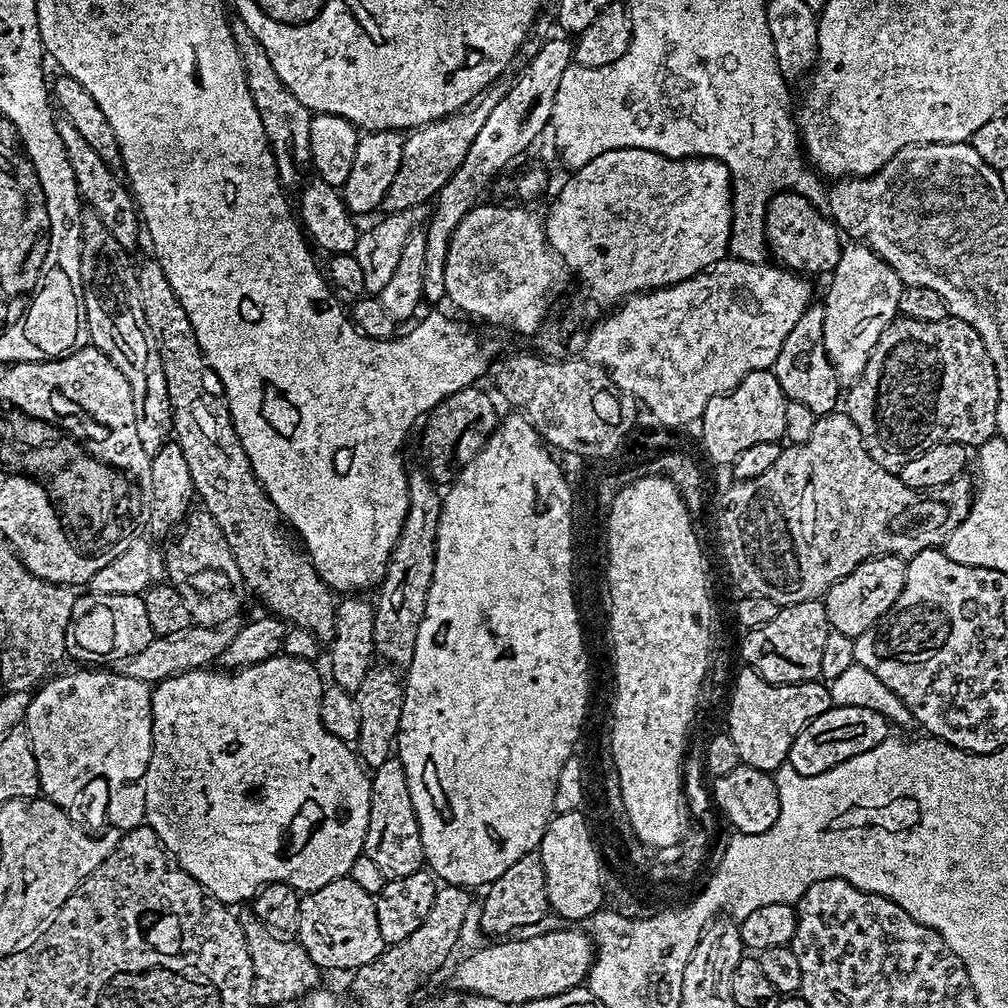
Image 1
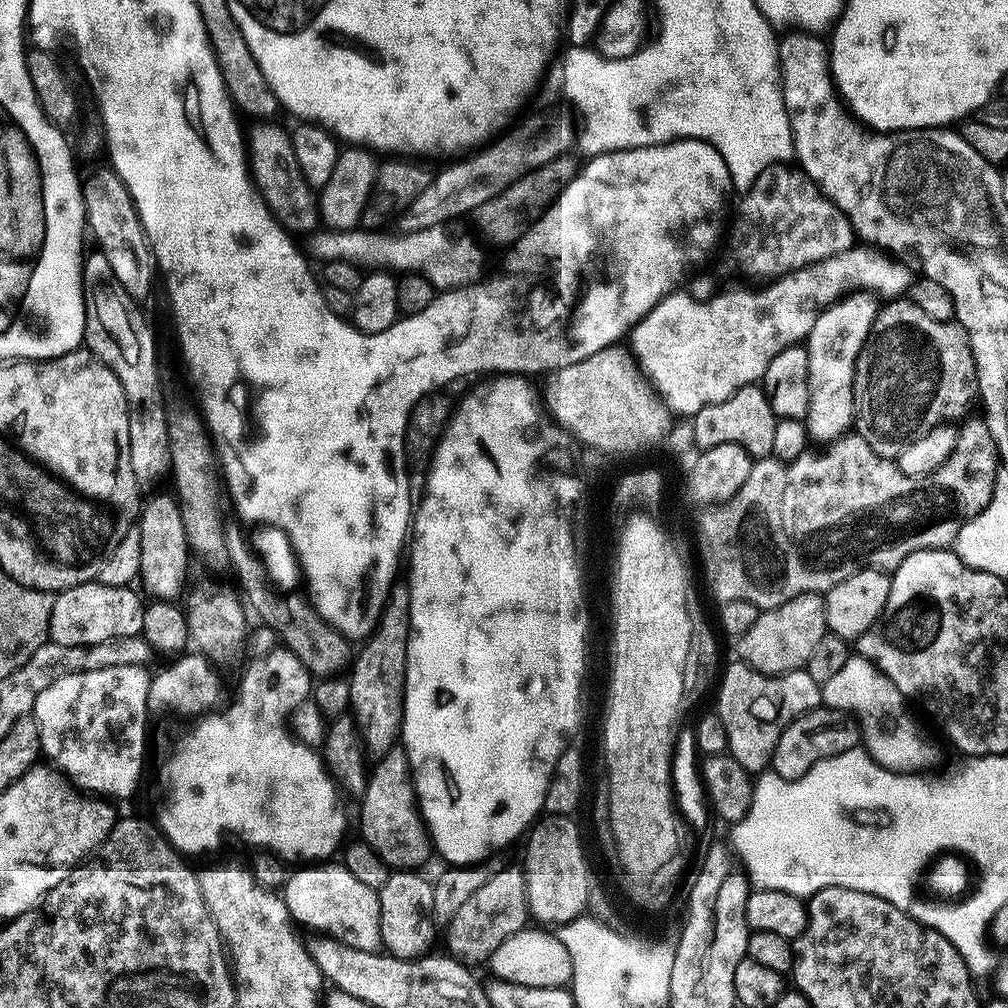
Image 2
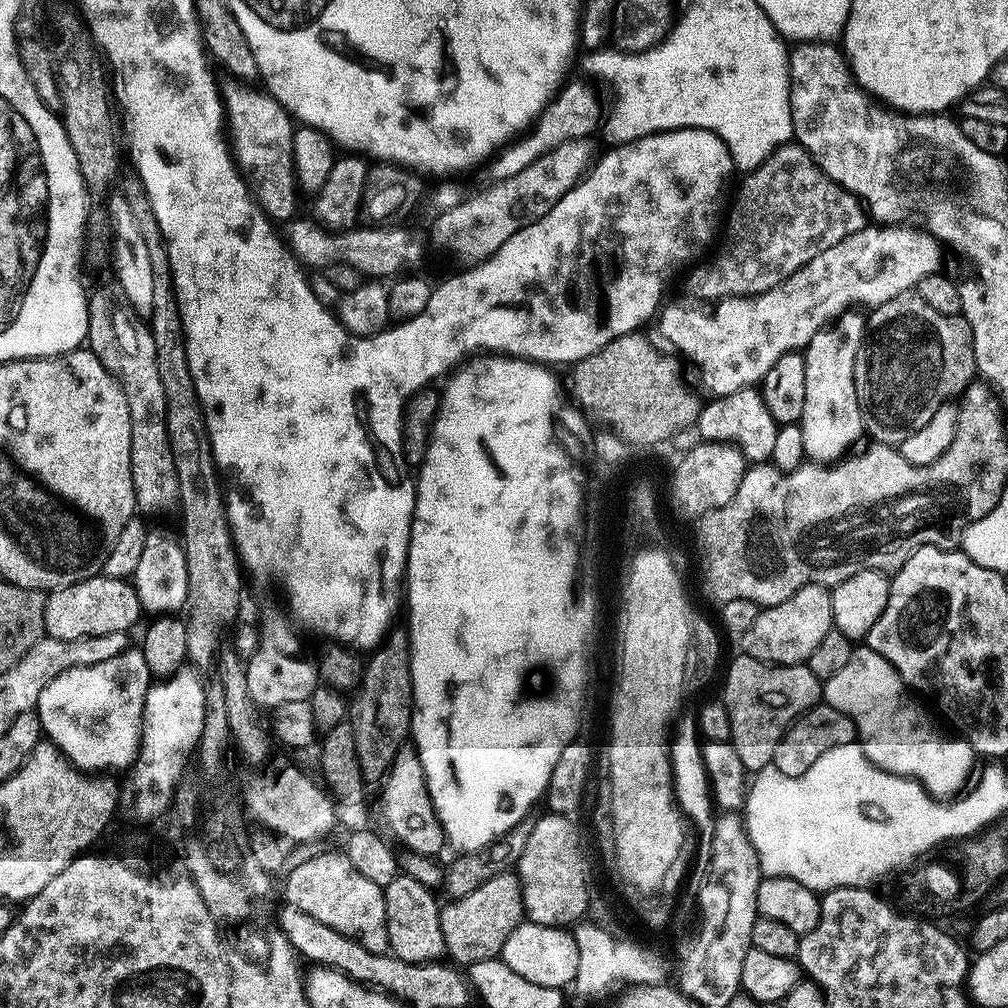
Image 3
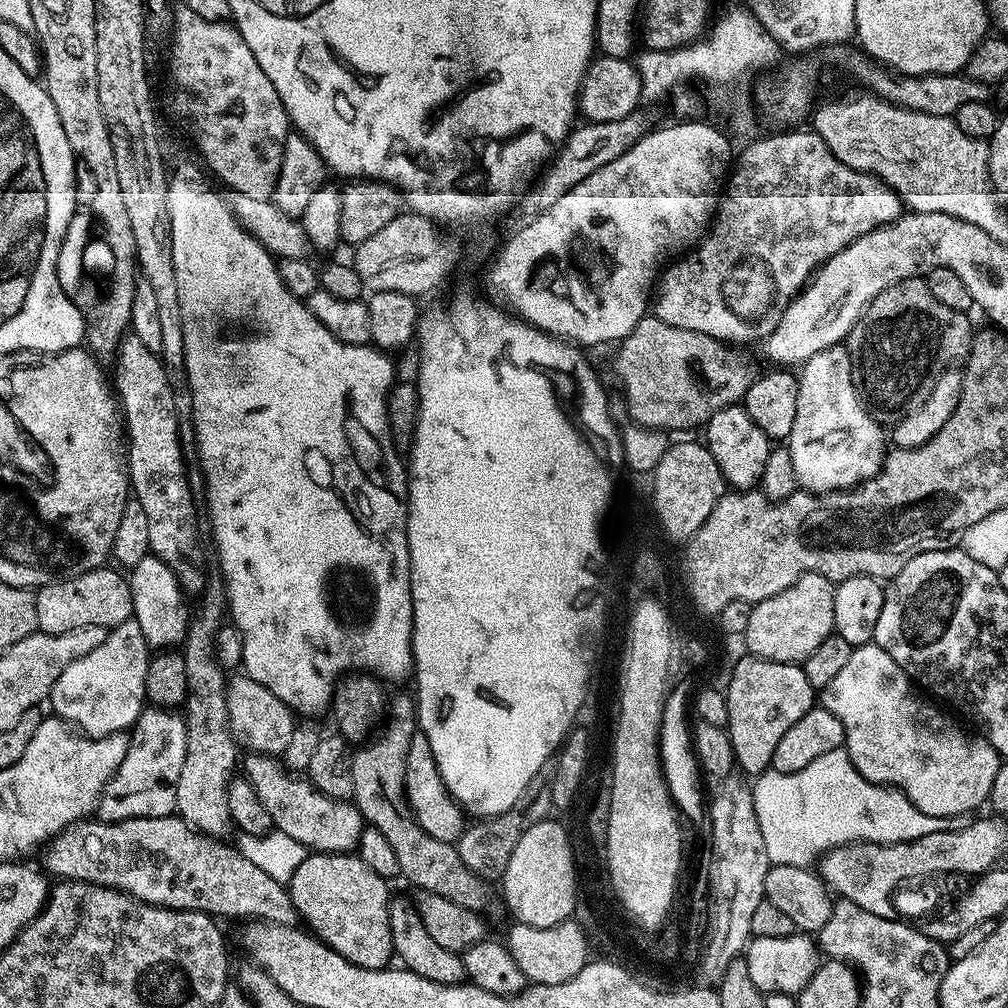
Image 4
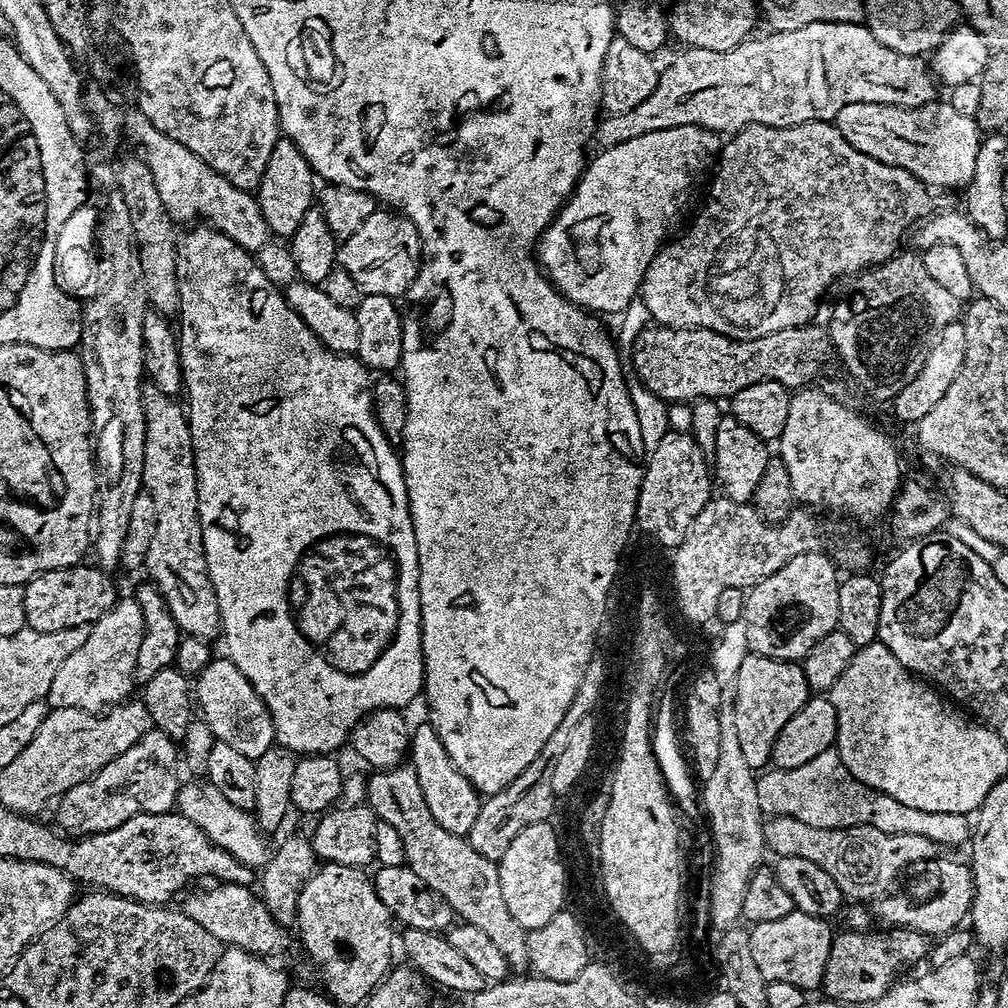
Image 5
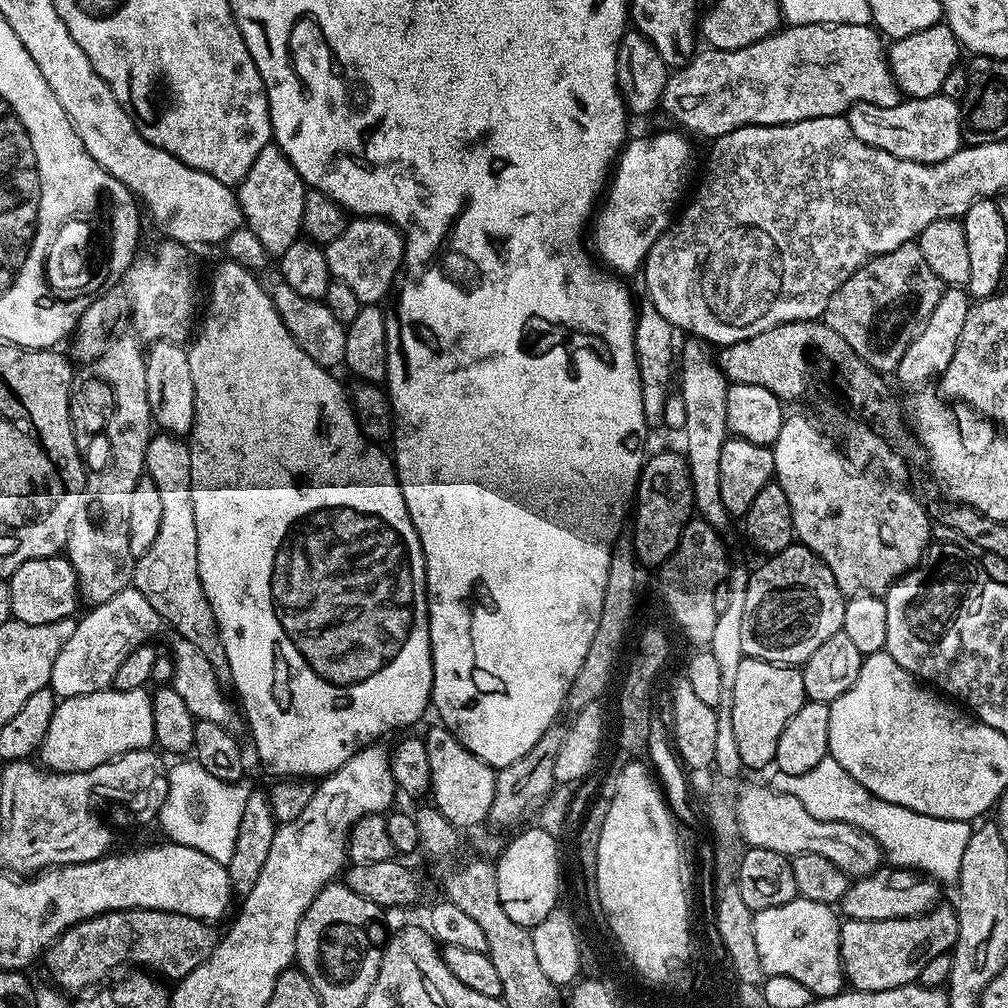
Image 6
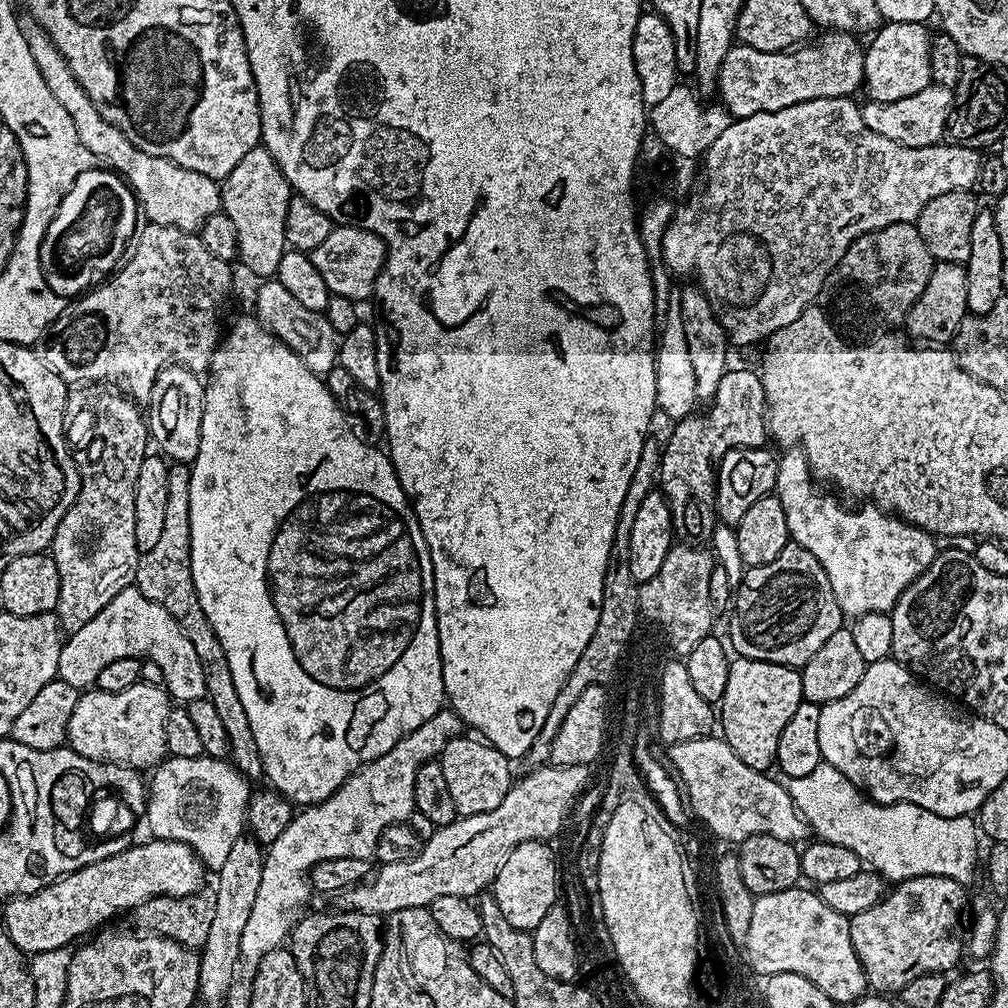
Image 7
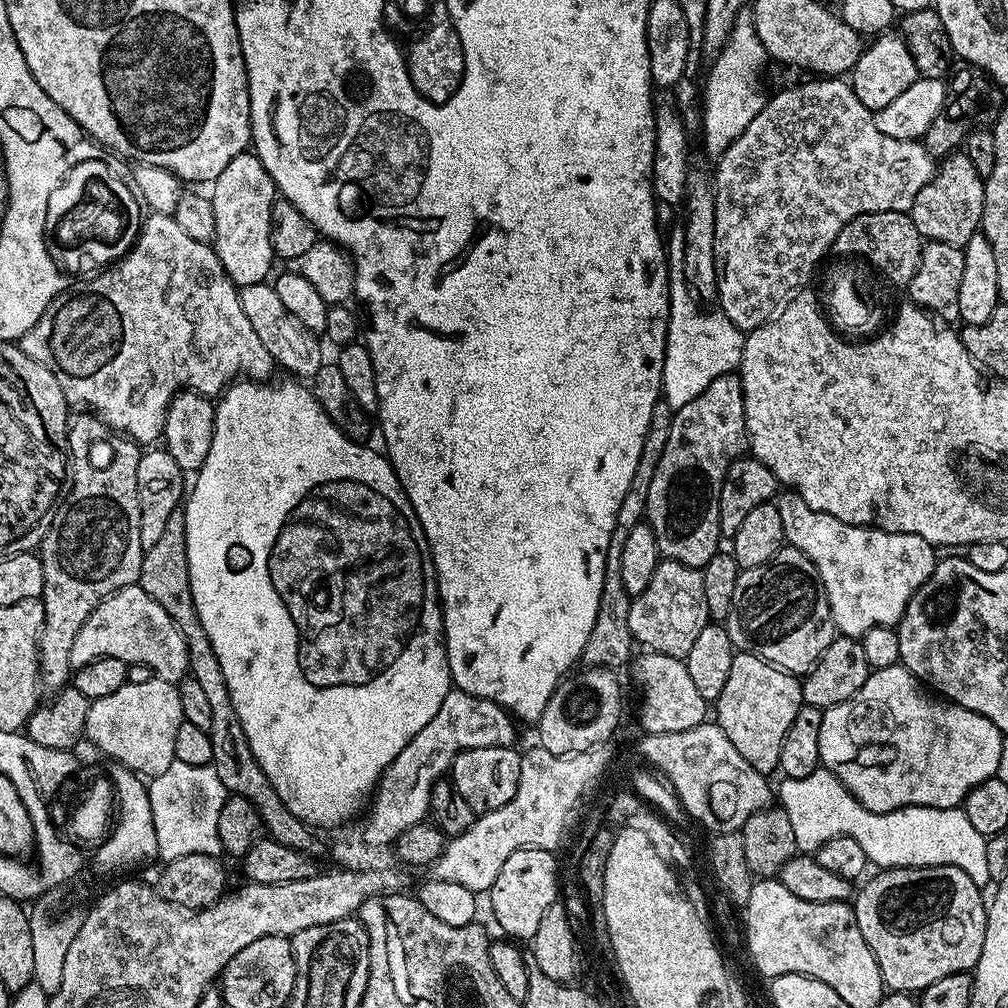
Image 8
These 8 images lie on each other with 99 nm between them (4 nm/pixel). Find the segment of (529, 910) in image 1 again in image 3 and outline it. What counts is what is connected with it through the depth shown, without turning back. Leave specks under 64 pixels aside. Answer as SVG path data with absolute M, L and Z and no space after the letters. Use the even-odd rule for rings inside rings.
M515 871L498 874L490 878L490 882L478 886L478 890L447 902L449 904L445 903L440 910L444 950L460 966L499 957L506 946L506 938L510 938L510 934L514 934L516 927L525 919L520 877Z

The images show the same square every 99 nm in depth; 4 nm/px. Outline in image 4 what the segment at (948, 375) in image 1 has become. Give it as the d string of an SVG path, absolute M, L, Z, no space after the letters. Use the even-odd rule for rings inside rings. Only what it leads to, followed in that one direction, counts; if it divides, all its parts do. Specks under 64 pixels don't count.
M912 276L882 290L878 298L874 298L864 307L864 313L856 319L850 330L846 347L852 363L852 380L856 384L856 393L860 395L860 401L877 424L897 424L913 408L926 402L930 390L934 388L934 382L947 368L967 361L974 335L974 327L972 328L968 318L968 312L950 310L950 306L942 306L942 302L938 302L938 298L930 294L927 279L918 276Z

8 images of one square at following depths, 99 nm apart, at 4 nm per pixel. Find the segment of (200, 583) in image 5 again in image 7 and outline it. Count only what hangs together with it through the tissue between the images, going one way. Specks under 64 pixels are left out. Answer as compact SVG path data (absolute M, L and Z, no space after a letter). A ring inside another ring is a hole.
M173 463L169 467L170 491L166 498L166 515L162 535L158 543L140 557L136 568L135 587L139 588L150 602L158 602L178 626L182 626L182 634L190 638L194 651L198 653L198 662L202 662L202 670L206 674L206 699L214 702L218 714L226 729L228 739L227 759L249 781L256 782L264 776L262 754L258 754L258 742L254 742L254 730L250 730L250 718L246 718L246 710L238 698L238 690L234 686L234 674L230 674L230 662L226 662L226 650L222 650L222 642L218 642L218 634L210 626L206 614L202 614L202 602L198 602L198 594L194 590L192 577L192 547L190 546L190 478L191 467L187 464Z

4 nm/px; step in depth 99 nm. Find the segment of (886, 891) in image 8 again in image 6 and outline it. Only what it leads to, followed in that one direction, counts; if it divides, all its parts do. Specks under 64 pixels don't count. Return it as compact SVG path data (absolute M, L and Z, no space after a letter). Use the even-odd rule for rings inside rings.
M933 906L921 916L890 918L886 922L858 922L845 919L840 925L840 961L844 967L844 979L855 991L877 992L894 990L903 984L919 981L922 968L932 958L947 953L956 943L958 918L951 907Z

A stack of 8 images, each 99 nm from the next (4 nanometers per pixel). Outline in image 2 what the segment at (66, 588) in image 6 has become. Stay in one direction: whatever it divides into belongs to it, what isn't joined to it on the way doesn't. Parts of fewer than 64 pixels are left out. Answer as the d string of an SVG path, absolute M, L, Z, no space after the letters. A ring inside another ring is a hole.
M99 582L79 584L67 588L65 592L55 593L56 601L50 618L48 633L51 643L58 646L72 646L74 648L90 648L95 644L120 640L124 637L139 637L142 633L142 618L144 617L145 601L140 601L141 593L135 592L135 587L114 588Z

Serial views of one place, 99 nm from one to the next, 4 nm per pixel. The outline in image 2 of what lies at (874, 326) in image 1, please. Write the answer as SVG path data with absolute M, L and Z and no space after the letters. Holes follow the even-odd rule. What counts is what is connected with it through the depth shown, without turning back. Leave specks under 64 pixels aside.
M868 290L849 291L836 303L824 309L806 337L812 387L806 423L808 435L813 441L831 442L853 427L856 415L856 360L864 351L864 345L873 333L876 316L882 309L879 303L876 305L875 299L877 300L877 297Z

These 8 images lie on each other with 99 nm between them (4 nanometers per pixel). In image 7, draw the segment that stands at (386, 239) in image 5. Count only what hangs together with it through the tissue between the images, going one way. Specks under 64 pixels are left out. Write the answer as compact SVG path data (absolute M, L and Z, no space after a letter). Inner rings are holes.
M341 224L333 226L330 234L310 255L331 295L363 302L367 296L375 293L376 279L384 269L387 253L384 240L378 234L365 228L356 228L353 224Z

